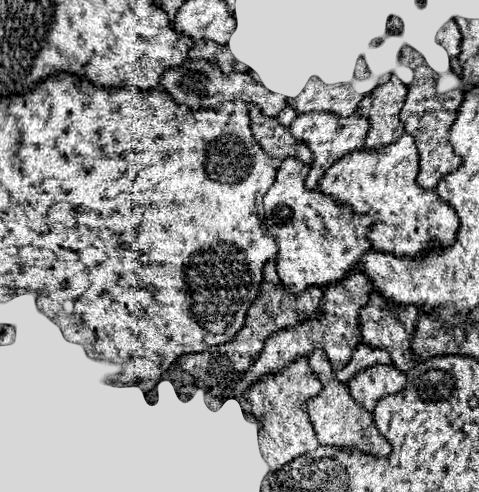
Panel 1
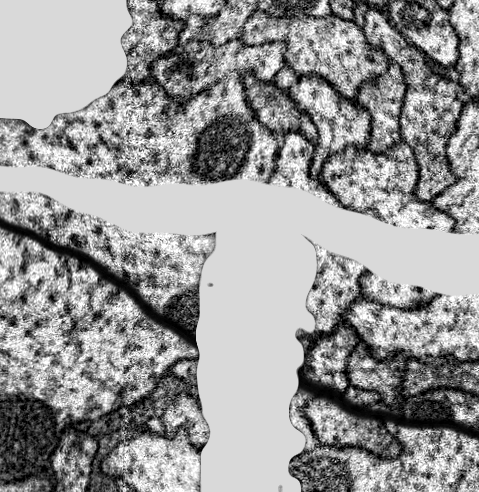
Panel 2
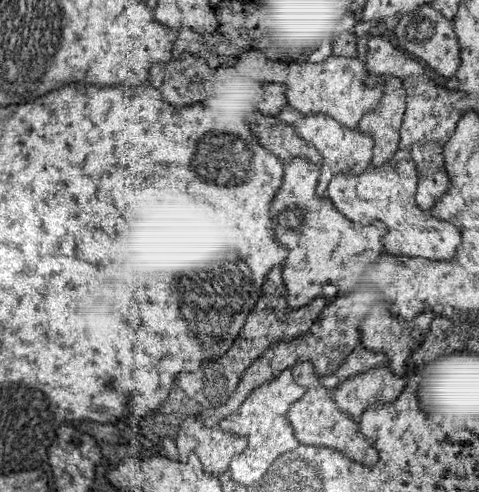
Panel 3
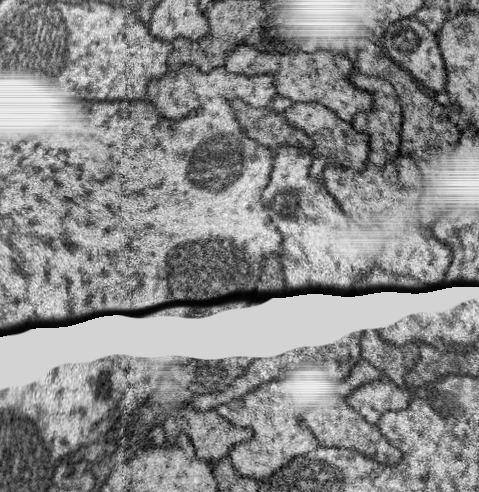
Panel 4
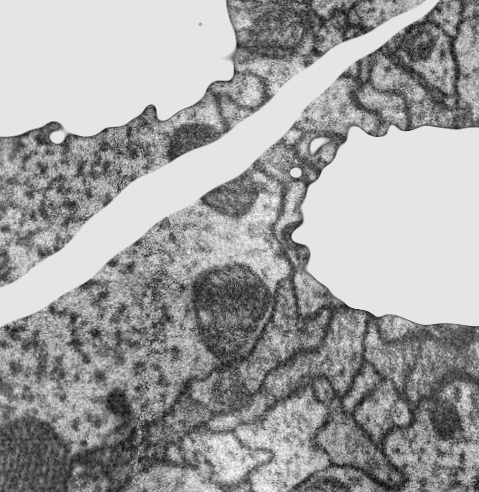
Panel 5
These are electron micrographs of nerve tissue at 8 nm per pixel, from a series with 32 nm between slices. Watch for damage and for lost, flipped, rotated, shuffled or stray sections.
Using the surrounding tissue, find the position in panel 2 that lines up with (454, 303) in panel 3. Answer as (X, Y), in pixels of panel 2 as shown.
(428, 353)

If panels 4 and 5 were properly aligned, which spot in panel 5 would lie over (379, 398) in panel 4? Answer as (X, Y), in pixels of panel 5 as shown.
(383, 409)

